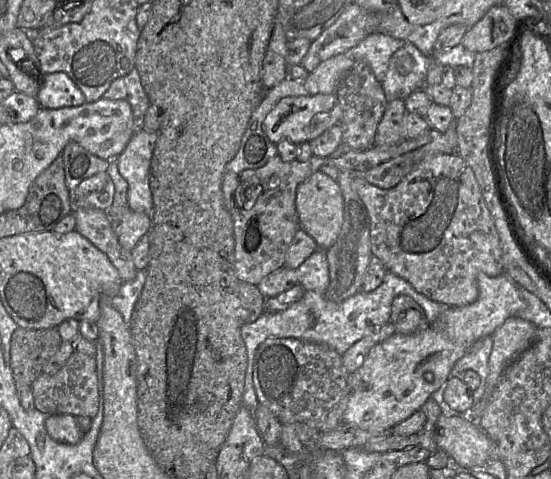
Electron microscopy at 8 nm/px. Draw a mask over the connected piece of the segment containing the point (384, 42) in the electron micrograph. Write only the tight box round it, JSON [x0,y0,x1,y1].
[345,32,406,84]

